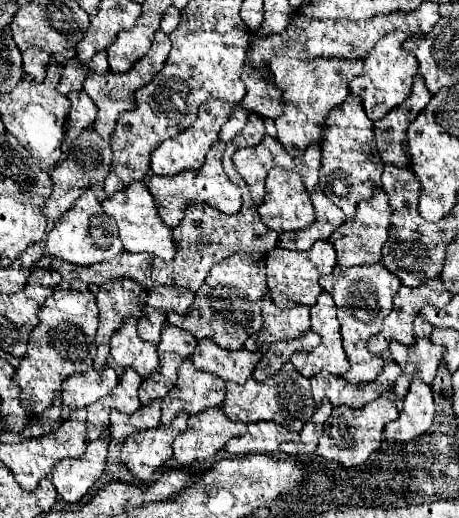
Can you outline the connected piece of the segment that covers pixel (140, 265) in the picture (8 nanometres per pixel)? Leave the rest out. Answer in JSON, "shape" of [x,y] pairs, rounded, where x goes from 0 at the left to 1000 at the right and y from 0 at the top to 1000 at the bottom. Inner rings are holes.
{"shape":[[[542,220],[542,232],[534,239],[534,247],[516,259],[516,266],[492,280],[484,305],[484,317],[490,332],[499,336],[499,344],[510,355],[521,355],[523,367],[529,367],[529,402],[521,413],[499,417],[451,394],[420,394],[412,398],[412,405],[403,405],[403,421],[399,429],[377,444],[377,463],[386,467],[386,494],[377,506],[351,506],[342,498],[316,498],[316,490],[285,490],[285,486],[268,486],[255,498],[237,502],[237,506],[220,506],[211,514],[159,514],[142,502],[115,502],[115,521],[129,525],[142,537],[168,537],[185,548],[211,548],[224,552],[237,541],[255,541],[255,537],[285,537],[298,548],[312,552],[312,560],[329,560],[342,552],[399,552],[416,564],[429,564],[442,548],[442,541],[451,537],[460,514],[468,514],[473,506],[486,506],[490,498],[521,490],[521,486],[542,486],[542,490],[577,490],[590,479],[599,479],[603,467],[603,448],[586,444],[564,413],[560,413],[560,398],[547,386],[547,375],[538,367],[534,347],[516,336],[516,328],[508,317],[505,301],[525,282],[551,282],[564,278],[577,263],[577,243],[569,236],[564,220]]]}

